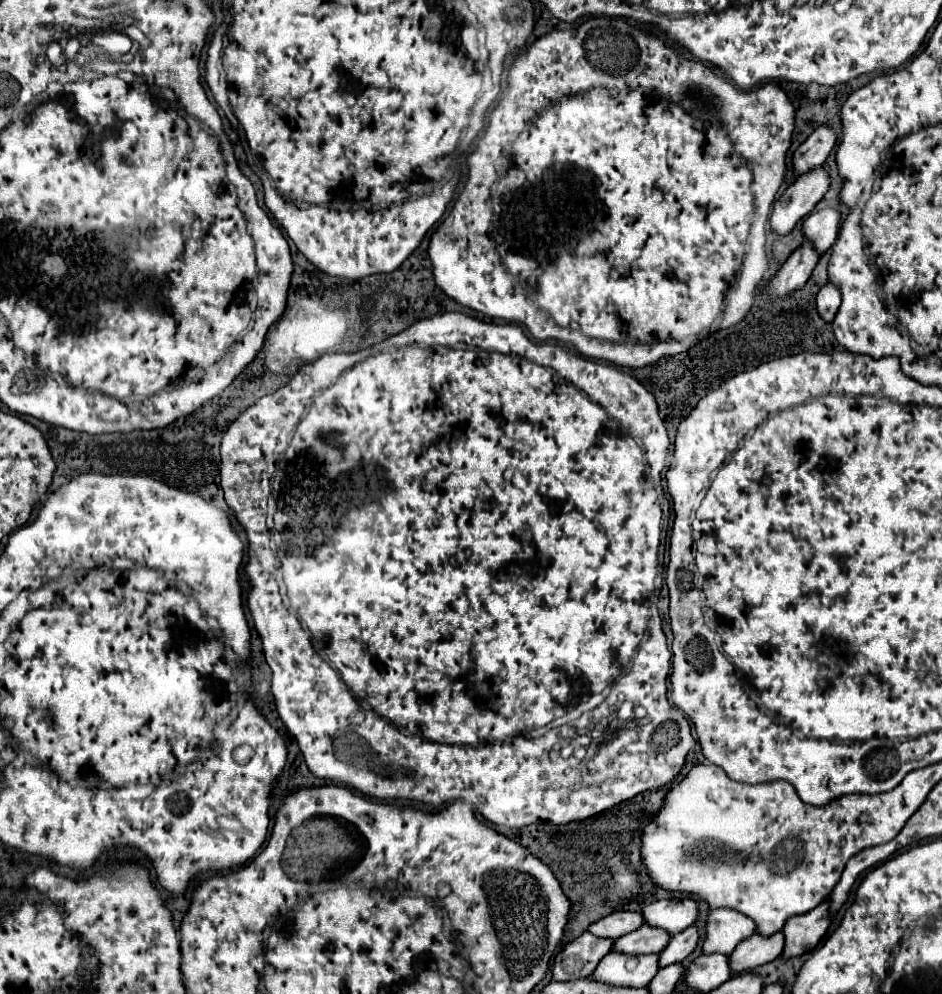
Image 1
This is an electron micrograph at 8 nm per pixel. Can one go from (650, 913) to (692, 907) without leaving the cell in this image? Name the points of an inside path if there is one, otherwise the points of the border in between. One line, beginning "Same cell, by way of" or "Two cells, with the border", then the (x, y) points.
Same cell, by way of (671, 916)

